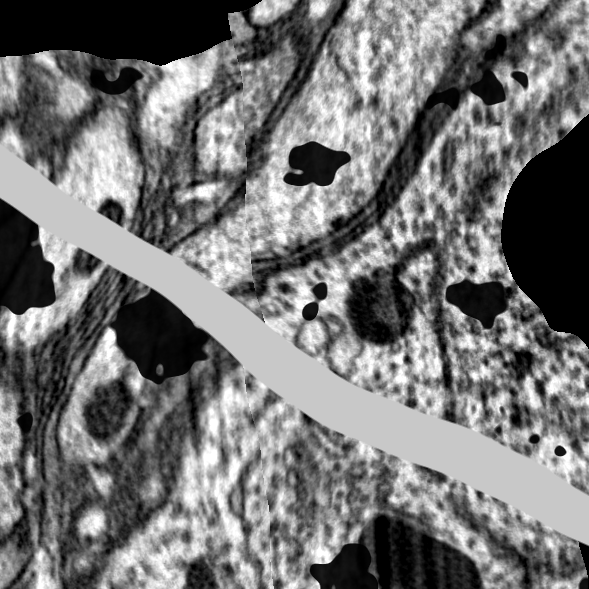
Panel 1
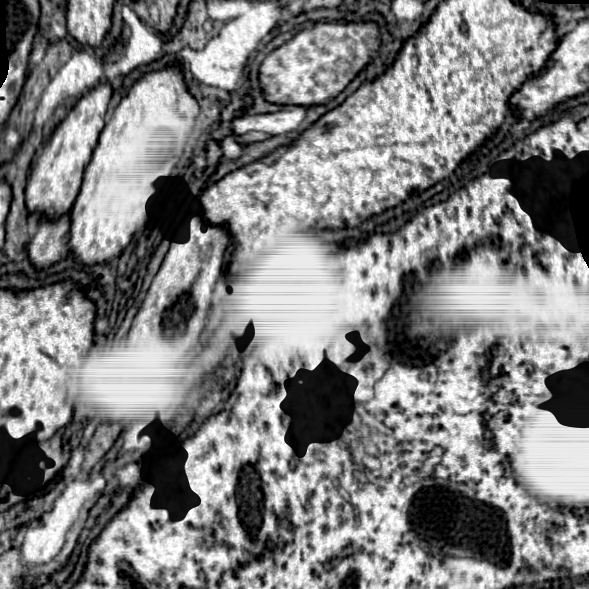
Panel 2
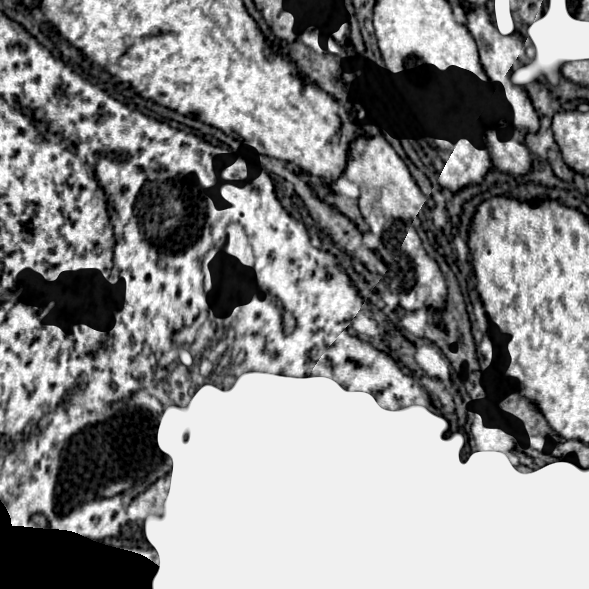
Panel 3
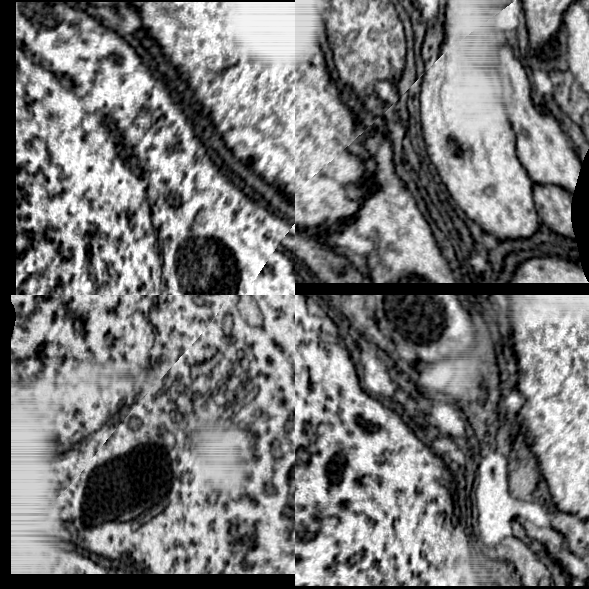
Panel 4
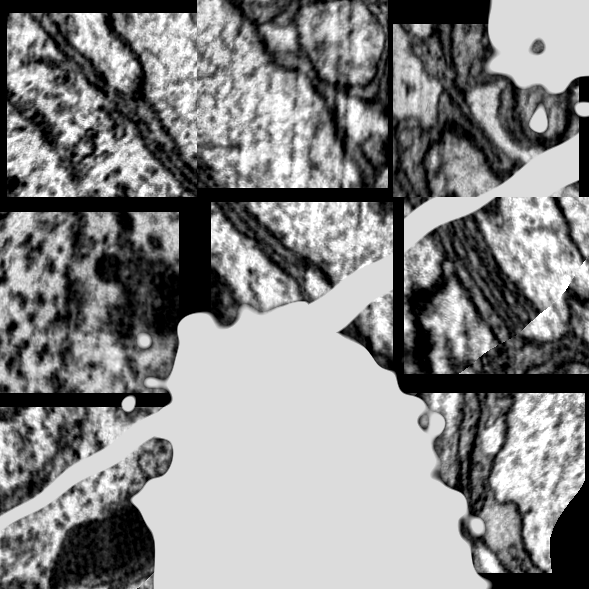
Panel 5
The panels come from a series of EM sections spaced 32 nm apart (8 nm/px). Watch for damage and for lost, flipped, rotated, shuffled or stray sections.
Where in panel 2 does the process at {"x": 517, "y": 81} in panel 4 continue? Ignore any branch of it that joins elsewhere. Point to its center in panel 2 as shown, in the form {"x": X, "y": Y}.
{"x": 60, "y": 174}

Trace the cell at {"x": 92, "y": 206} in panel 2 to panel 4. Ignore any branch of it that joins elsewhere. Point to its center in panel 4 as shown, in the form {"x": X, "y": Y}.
{"x": 468, "y": 137}

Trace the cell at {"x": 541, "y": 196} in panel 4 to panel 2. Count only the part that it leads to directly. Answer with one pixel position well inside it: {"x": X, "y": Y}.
{"x": 51, "y": 243}

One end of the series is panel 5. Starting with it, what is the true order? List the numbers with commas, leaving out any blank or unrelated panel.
5, 2, 1, 3, 4

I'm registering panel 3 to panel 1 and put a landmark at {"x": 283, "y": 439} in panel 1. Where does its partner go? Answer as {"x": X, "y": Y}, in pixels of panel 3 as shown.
{"x": 237, "y": 320}

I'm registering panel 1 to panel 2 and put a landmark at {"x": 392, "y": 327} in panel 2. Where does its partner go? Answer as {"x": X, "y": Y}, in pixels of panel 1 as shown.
{"x": 358, "y": 315}

